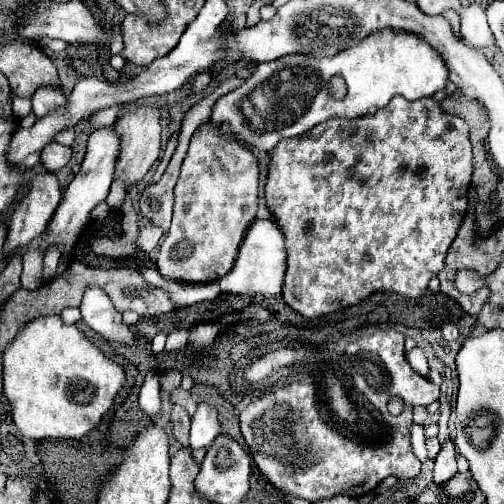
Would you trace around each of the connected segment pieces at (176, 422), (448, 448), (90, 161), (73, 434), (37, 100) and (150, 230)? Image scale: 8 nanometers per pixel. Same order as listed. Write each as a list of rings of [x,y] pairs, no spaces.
[[[172,405],[172,416],[170,416],[170,420],[172,420],[172,432],[174,432],[174,438],[176,438],[183,447],[188,447],[191,426],[190,415],[182,407]]]
[[[446,440],[434,458],[434,482],[444,484],[456,474],[456,458],[454,458],[454,442]]]
[[[112,126],[100,128],[100,130],[96,130],[90,136],[82,168],[74,176],[74,180],[68,184],[68,188],[64,190],[62,200],[60,200],[60,204],[58,204],[58,208],[56,208],[56,212],[54,212],[48,228],[44,232],[48,248],[58,246],[64,256],[70,254],[70,250],[72,250],[78,234],[80,234],[80,230],[90,220],[90,212],[94,210],[96,204],[100,204],[108,196],[110,184],[112,184],[112,178],[114,178],[114,160],[118,158],[118,148],[120,148],[120,138],[114,136],[114,128]]]
[[[44,316],[28,322],[14,344],[4,350],[4,396],[12,406],[16,428],[30,440],[82,438],[96,428],[112,408],[114,396],[124,386],[124,370],[106,358],[74,324],[64,324],[60,316]]]
[[[44,86],[38,88],[32,96],[32,106],[34,106],[34,114],[38,118],[48,116],[50,112],[62,108],[66,104],[66,96],[60,88],[52,88],[52,86]]]
[[[146,224],[146,226],[142,226],[142,228],[140,228],[138,246],[140,246],[146,254],[150,254],[150,252],[154,252],[154,248],[158,246],[160,238],[162,238],[162,230],[160,230],[160,228],[156,228],[154,224]]]

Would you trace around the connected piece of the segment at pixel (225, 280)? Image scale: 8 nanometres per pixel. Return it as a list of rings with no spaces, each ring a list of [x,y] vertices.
[[[254,220],[248,228],[236,264],[232,270],[218,280],[222,292],[230,294],[246,294],[246,296],[280,296],[282,284],[286,274],[286,250],[284,250],[284,236],[272,220]]]

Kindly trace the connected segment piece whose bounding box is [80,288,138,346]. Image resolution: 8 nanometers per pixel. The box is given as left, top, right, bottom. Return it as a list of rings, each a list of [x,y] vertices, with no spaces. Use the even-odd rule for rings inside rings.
[[[88,288],[84,292],[80,310],[82,310],[82,320],[92,330],[96,330],[104,340],[128,346],[138,344],[134,330],[122,322],[122,314],[116,312],[110,298],[100,288]]]

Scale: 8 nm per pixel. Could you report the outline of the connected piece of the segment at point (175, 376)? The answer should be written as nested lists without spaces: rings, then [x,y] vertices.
[[[173,370],[160,373],[159,378],[161,391],[164,391],[166,395],[170,396],[180,386],[182,374],[179,371]]]

